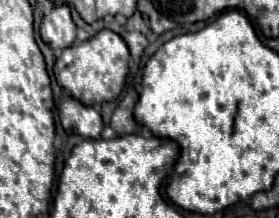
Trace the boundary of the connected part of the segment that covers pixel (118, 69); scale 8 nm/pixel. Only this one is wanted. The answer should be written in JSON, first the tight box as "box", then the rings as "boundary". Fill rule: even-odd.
{"box":[55,30,129,106],"boundary":[[[101,30],[85,42],[73,44],[63,50],[61,58],[55,62],[55,78],[73,98],[83,104],[95,106],[119,96],[125,78],[129,74],[129,48],[125,40],[113,30]]]}

